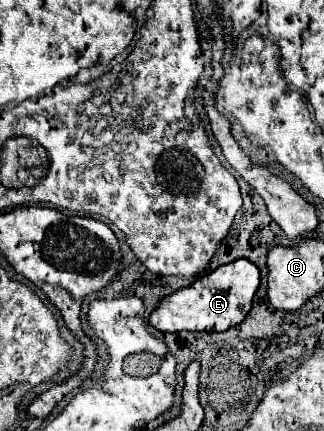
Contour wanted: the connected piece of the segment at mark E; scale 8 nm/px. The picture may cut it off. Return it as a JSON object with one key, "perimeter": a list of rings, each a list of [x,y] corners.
{"perimeter":[[[235,259],[197,279],[193,285],[163,297],[157,309],[149,315],[149,323],[163,333],[227,331],[229,327],[239,325],[247,317],[259,281],[259,269],[253,263],[249,263],[247,259]]]}

